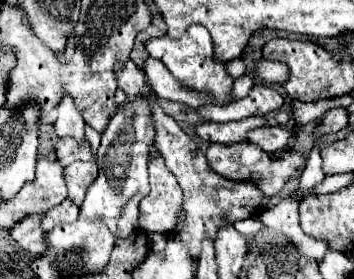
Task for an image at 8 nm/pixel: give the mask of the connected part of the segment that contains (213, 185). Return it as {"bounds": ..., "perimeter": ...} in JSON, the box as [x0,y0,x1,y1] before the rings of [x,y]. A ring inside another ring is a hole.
{"bounds":[151,106,269,256],"perimeter":[[[151,106],[151,124],[155,128],[155,140],[153,144],[161,150],[161,156],[167,164],[167,168],[175,174],[179,180],[179,186],[183,188],[185,200],[183,200],[183,210],[185,210],[185,220],[181,222],[181,234],[179,240],[189,246],[189,256],[199,256],[201,254],[201,242],[205,238],[215,240],[217,232],[241,218],[249,218],[261,208],[269,204],[269,198],[249,180],[227,180],[215,172],[209,170],[205,154],[197,148],[197,144],[187,136],[179,124],[163,112],[161,106]]]}

